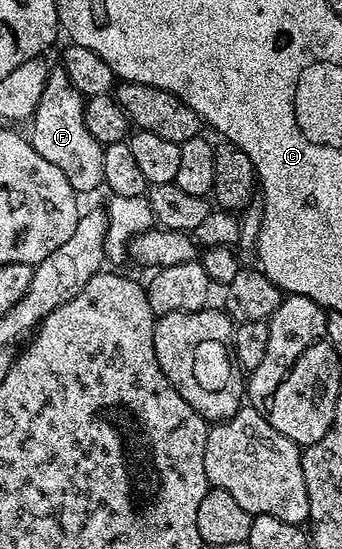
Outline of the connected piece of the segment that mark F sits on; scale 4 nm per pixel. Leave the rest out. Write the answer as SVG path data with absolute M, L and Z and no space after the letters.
M54 67L47 78L47 87L39 98L39 106L31 118L33 129L27 132L27 139L34 150L56 169L60 169L78 194L93 192L103 184L105 150L99 142L95 142L95 138L91 138L91 132L87 130L85 101L86 97L79 90L75 90L75 86L71 86L71 78L67 78L65 69Z

